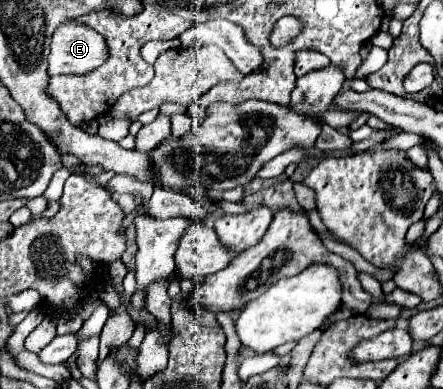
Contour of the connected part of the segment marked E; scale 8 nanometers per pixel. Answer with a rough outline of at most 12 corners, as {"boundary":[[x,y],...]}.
{"boundary":[[67,18],[51,38],[49,76],[107,62],[107,40]]}

